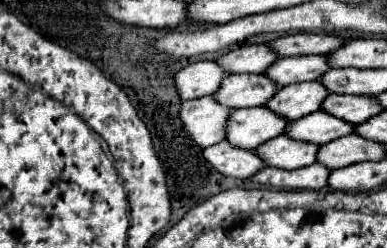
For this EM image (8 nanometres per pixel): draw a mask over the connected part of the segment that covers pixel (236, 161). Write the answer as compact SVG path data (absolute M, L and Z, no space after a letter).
M221 141L203 149L203 157L223 175L247 179L265 167L265 161L257 157L251 149L237 149L229 141Z

